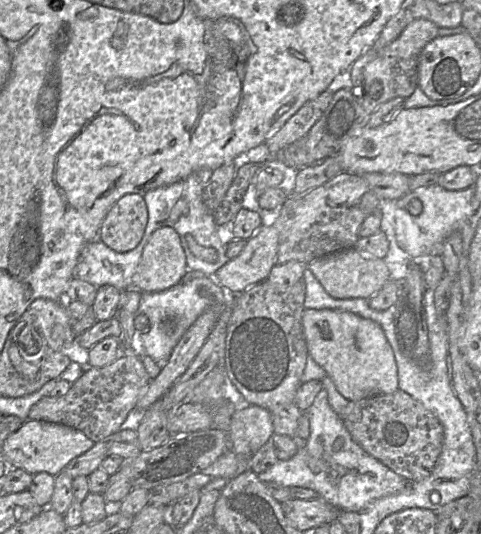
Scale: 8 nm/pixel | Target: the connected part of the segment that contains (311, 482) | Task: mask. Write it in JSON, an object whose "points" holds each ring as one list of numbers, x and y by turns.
{"points":[[322,389,318,393,306,412,310,428,306,446,299,448,298,452,289,460,278,460,270,469,257,474,261,481,275,483,285,488,301,487,314,490,320,498,332,506,352,512,360,512,373,501,399,493,409,485,410,480,394,473,353,441,343,420,330,406,326,390]]}

